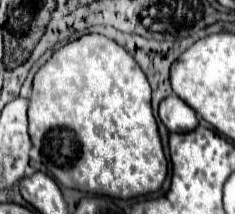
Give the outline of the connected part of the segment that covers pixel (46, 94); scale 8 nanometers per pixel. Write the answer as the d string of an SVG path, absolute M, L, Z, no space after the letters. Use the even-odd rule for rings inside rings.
M86 34L68 42L34 76L32 98L28 108L30 138L40 150L48 174L62 186L104 194L110 198L136 198L162 188L168 176L168 162L162 150L158 124L150 106L150 84L142 68L114 40L100 34Z

